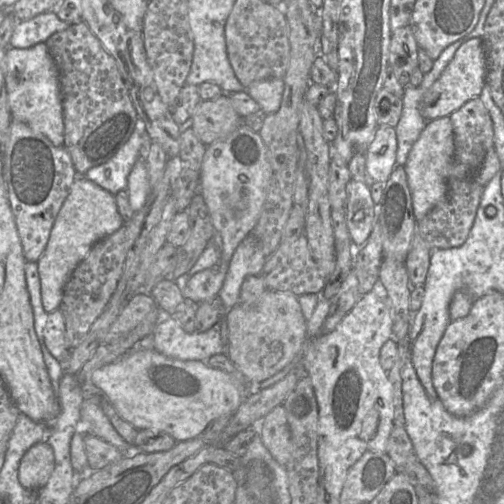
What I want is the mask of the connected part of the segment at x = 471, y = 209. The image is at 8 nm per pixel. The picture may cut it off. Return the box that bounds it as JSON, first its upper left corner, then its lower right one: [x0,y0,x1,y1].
[417,97,494,249]

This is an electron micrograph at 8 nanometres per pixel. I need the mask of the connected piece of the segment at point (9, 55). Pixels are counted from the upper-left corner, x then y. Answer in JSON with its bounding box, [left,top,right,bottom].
[5,43,64,145]

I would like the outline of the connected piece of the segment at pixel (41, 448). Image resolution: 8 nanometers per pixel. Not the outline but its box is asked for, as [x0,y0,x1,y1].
[18,441,54,491]

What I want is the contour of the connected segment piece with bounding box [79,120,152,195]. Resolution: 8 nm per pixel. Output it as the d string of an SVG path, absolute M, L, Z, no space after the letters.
M138 120L130 138L107 162L92 167L85 175L79 176L86 177L113 195L126 190L129 173L141 156L146 161L151 141L145 126Z

